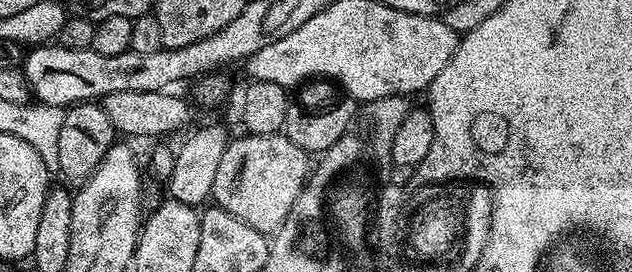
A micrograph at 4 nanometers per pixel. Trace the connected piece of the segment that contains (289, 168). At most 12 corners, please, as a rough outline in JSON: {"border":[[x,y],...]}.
{"border":[[282,132],[228,140],[211,197],[258,233],[282,229],[309,154]]}

